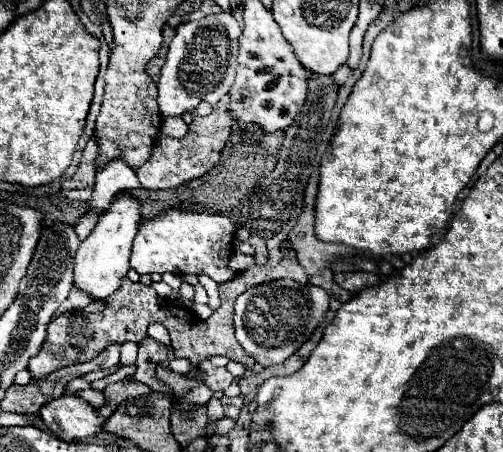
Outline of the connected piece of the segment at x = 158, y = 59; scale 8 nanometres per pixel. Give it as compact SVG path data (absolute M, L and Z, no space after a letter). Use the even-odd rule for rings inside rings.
M160 51L154 59L150 59L146 63L146 73L150 75L150 79L156 83L158 81L158 75L160 75L160 69L162 69L162 63L164 63L164 51Z

